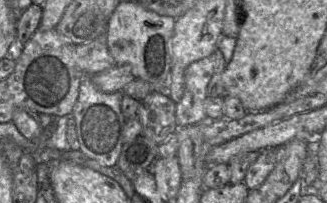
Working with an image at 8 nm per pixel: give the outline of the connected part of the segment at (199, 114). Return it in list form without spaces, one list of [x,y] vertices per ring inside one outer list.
[[[213,52],[210,56],[202,58],[198,61],[191,63],[185,70],[184,80],[185,80],[185,90],[181,100],[176,103],[175,109],[175,119],[178,127],[184,127],[187,125],[199,124],[204,120],[211,120],[207,118],[205,112],[205,100],[207,96],[207,87],[211,77],[215,73],[215,64],[216,64],[216,54]]]

